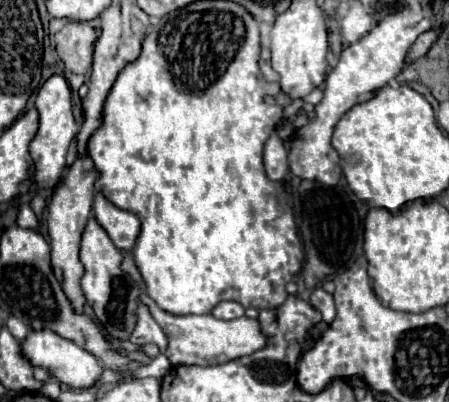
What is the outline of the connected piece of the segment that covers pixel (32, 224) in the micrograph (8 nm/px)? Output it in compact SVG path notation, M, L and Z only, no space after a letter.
M22 204L20 212L18 212L18 226L22 226L22 228L38 228L38 218L36 218L34 210L30 208L30 204Z

